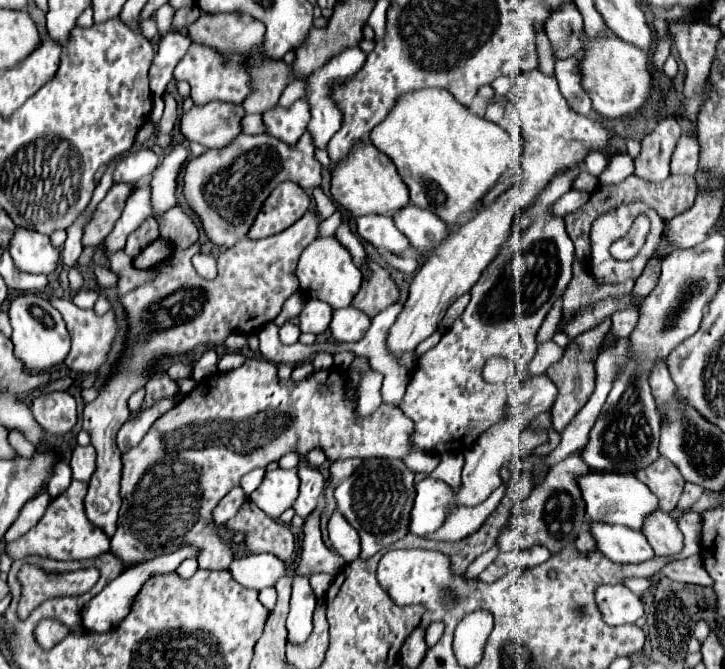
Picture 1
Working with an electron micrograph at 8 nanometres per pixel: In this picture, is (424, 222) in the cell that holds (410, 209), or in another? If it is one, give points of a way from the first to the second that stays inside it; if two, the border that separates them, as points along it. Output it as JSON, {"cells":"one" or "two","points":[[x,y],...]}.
{"cells":"one","points":[[418,214]]}

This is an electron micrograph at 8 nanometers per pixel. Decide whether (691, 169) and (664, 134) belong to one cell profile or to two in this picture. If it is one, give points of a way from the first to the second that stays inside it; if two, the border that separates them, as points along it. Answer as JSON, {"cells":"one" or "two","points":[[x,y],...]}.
{"cells":"two","points":[[670,175],[671,158],[673,152],[675,151],[676,143],[678,143],[679,134],[681,134]]}

